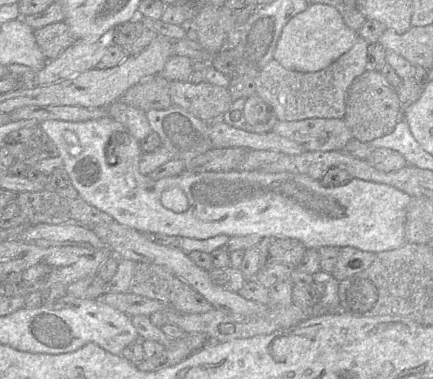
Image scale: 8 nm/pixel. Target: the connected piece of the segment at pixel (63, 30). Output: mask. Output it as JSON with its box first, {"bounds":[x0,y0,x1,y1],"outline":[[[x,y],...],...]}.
{"bounds":[34,21,76,61],"outline":[[[65,21],[52,23],[34,31],[34,37],[48,61],[57,58],[76,41]]]}

